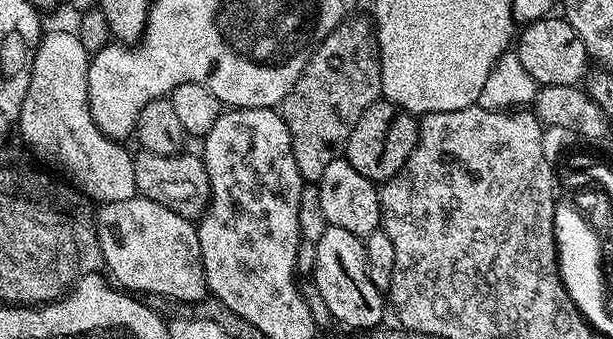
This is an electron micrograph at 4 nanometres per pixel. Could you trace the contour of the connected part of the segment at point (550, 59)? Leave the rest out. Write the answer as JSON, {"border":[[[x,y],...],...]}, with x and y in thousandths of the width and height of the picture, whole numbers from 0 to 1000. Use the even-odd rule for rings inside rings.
{"border":[[[918,50],[902,53],[874,56],[871,68],[855,71],[840,115],[840,153],[848,189],[883,257],[899,251],[933,257],[956,230],[964,165],[951,133],[945,97],[931,86],[928,65]]]}

